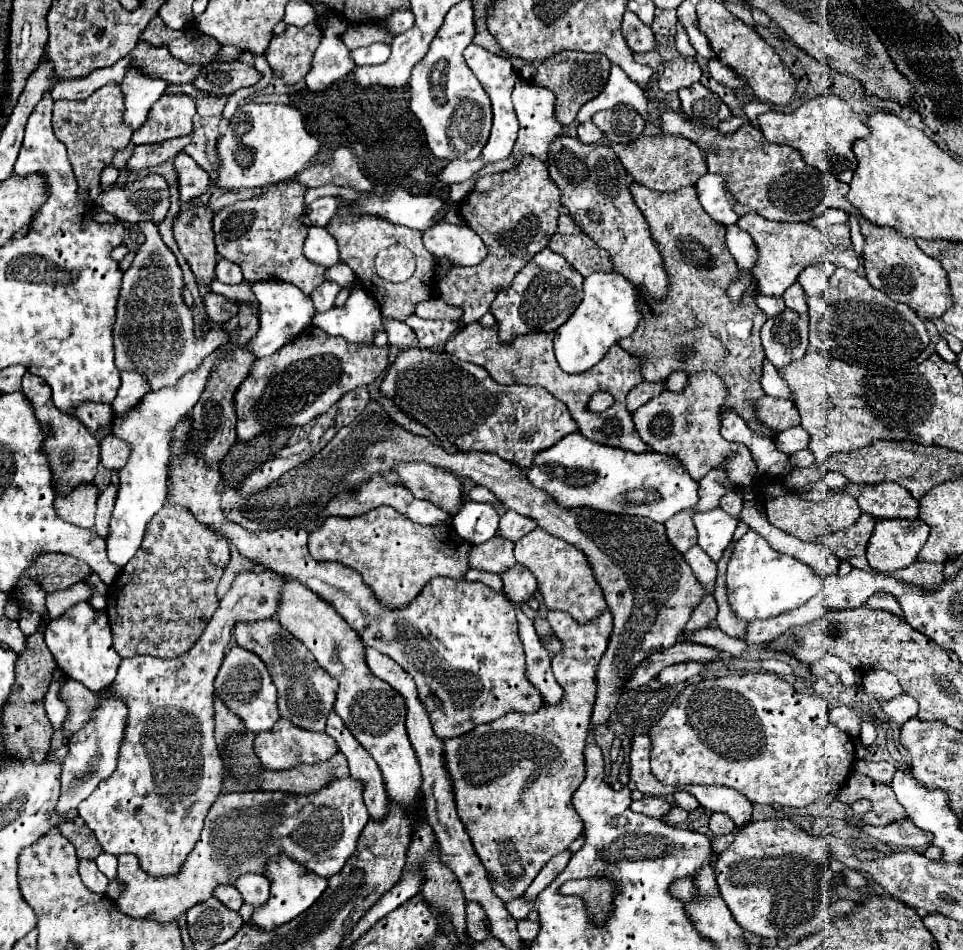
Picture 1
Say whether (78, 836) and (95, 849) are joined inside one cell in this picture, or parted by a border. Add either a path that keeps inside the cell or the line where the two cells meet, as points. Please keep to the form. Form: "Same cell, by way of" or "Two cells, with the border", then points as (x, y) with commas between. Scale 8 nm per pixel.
Same cell, by way of (88, 839)

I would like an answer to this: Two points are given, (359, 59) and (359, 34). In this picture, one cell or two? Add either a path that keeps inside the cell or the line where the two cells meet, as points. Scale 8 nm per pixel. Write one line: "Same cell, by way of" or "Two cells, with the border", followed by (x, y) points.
Two cells, with the border (350, 51), (353, 51), (354, 49), (360, 47), (368, 47), (368, 45), (372, 45), (372, 43), (377, 42), (386, 43), (391, 46)

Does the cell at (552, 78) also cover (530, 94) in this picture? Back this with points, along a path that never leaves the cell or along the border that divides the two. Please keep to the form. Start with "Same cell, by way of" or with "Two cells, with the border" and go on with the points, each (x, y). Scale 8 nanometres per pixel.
Two cells, with the border (519, 76), (523, 77), (526, 81), (532, 81), (536, 85), (550, 89), (556, 98), (556, 119), (559, 119), (560, 123), (568, 124)

